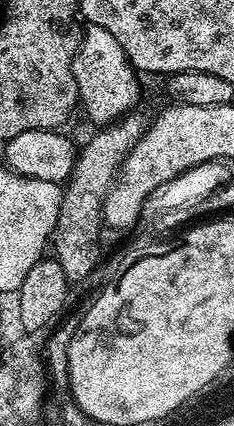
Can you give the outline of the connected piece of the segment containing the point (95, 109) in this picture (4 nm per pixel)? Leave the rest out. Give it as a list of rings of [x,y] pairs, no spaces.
[[[86,23],[81,41],[73,59],[73,73],[80,107],[94,120],[94,125],[112,124],[114,120],[130,115],[141,96],[141,88],[137,85],[138,73],[129,63],[129,55],[115,42],[115,37],[103,30],[103,26]]]

